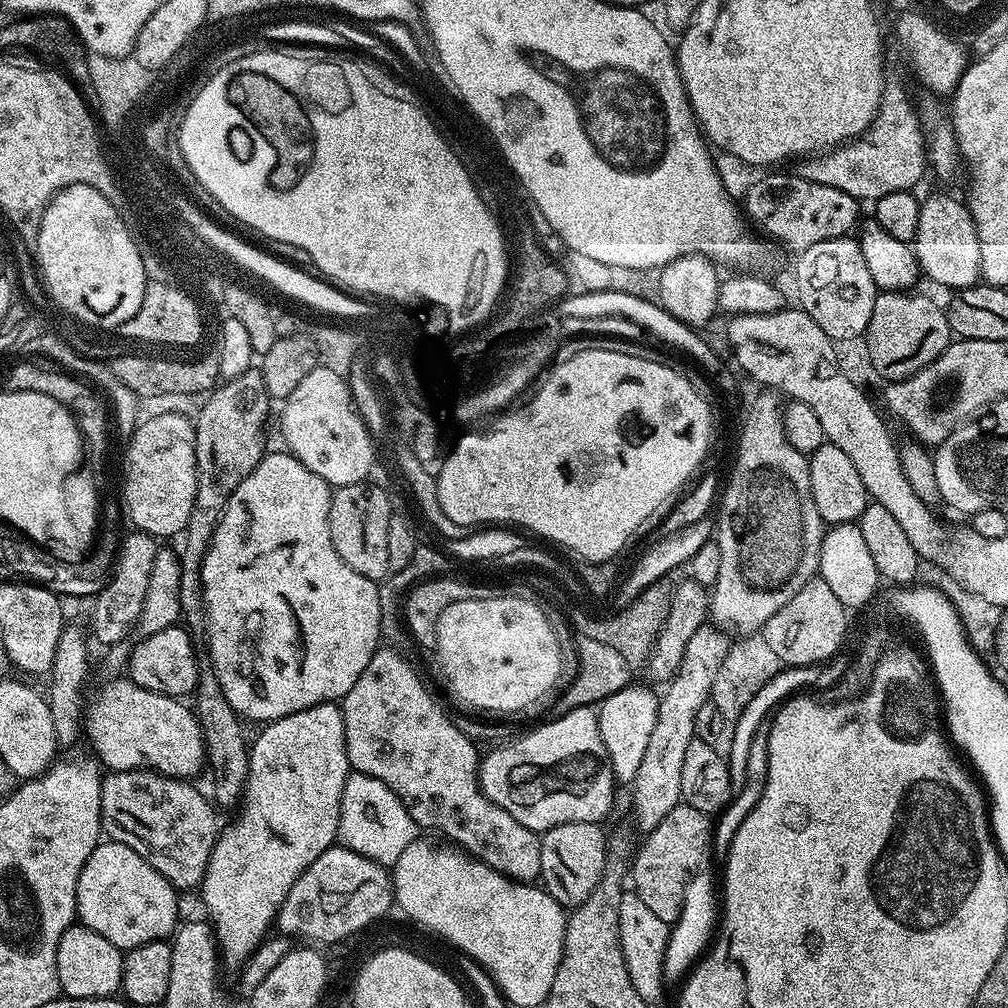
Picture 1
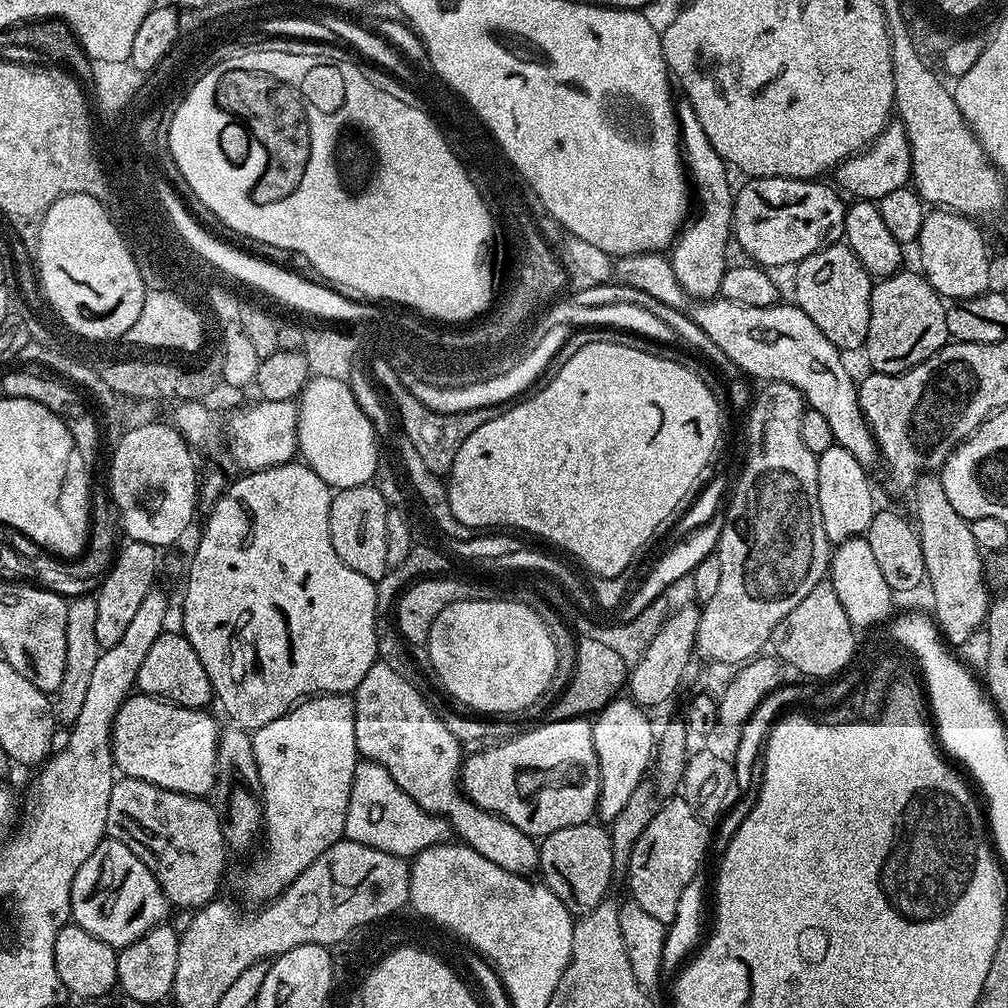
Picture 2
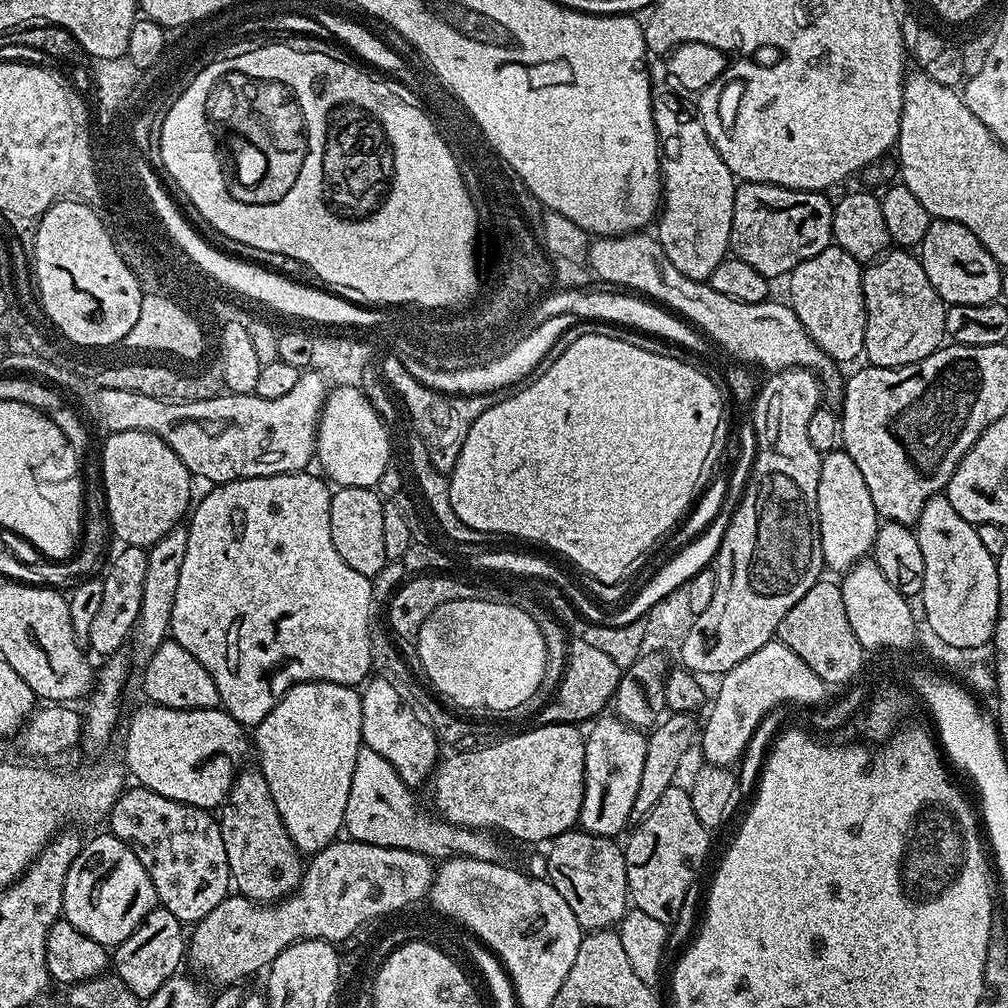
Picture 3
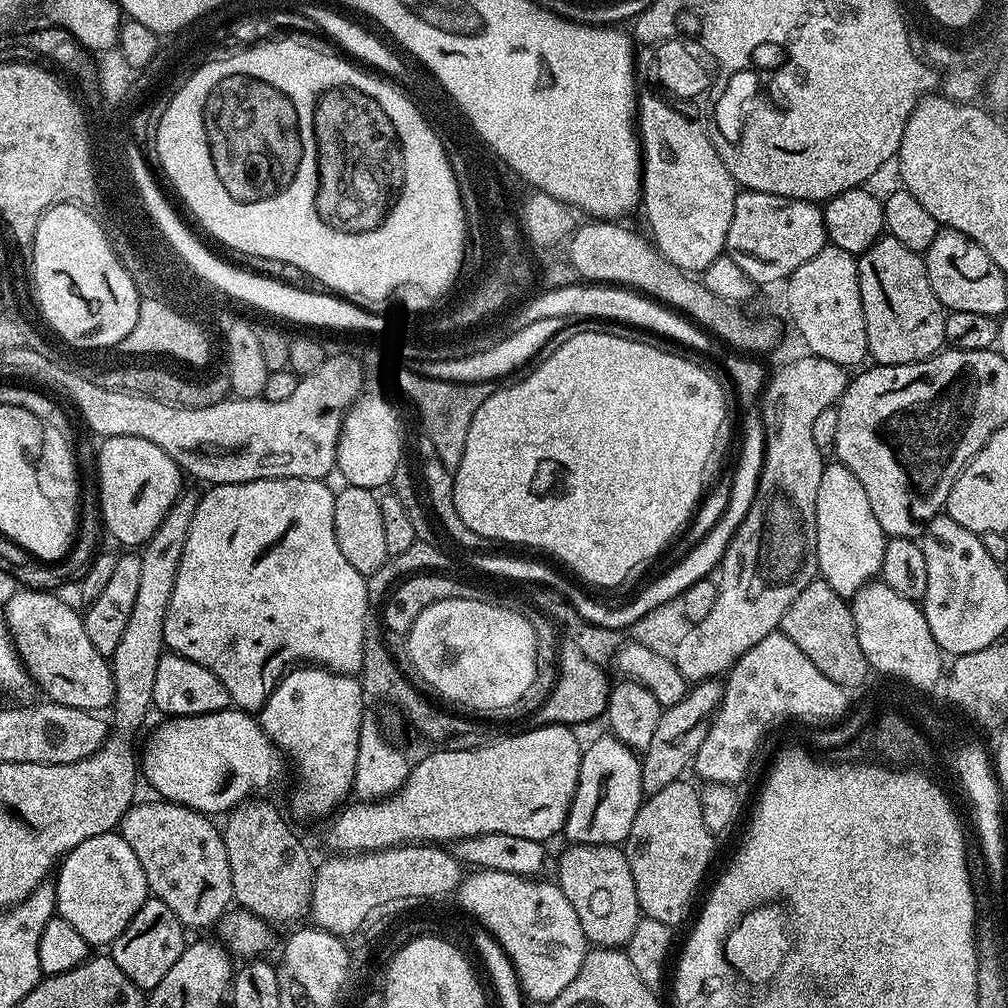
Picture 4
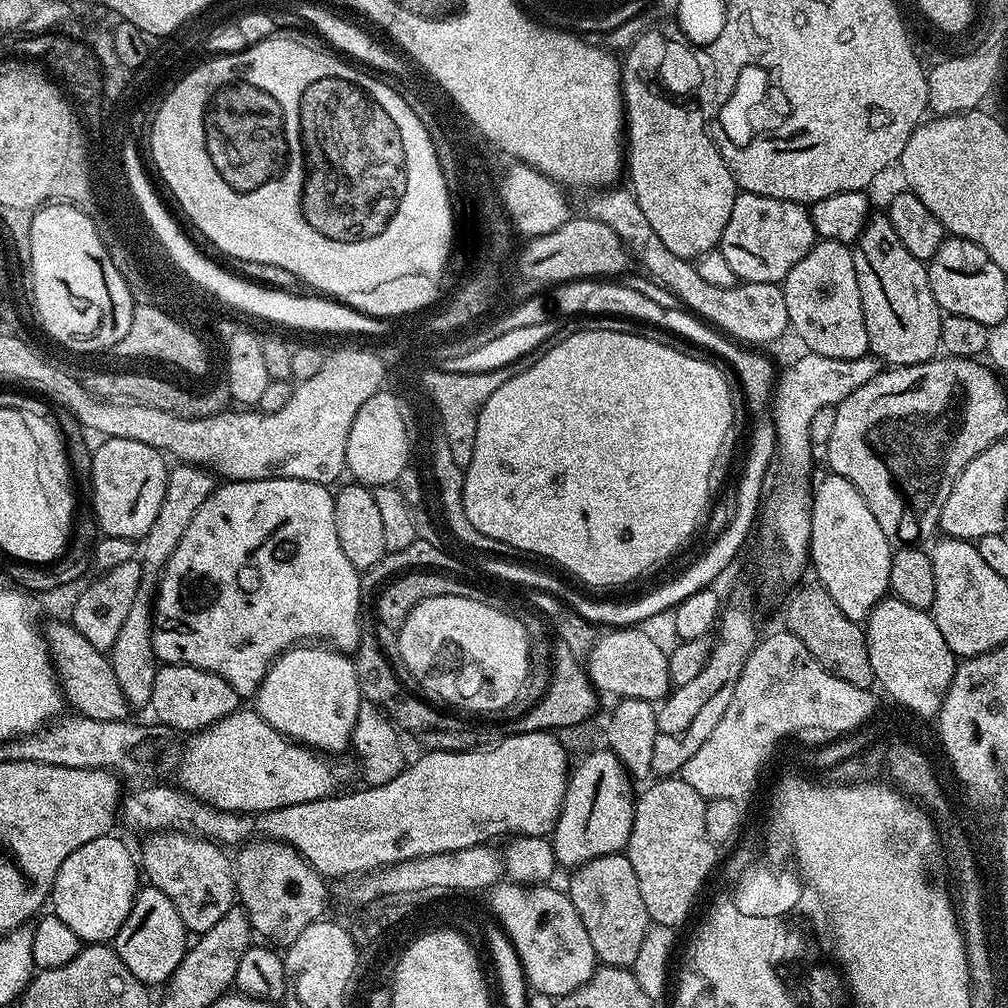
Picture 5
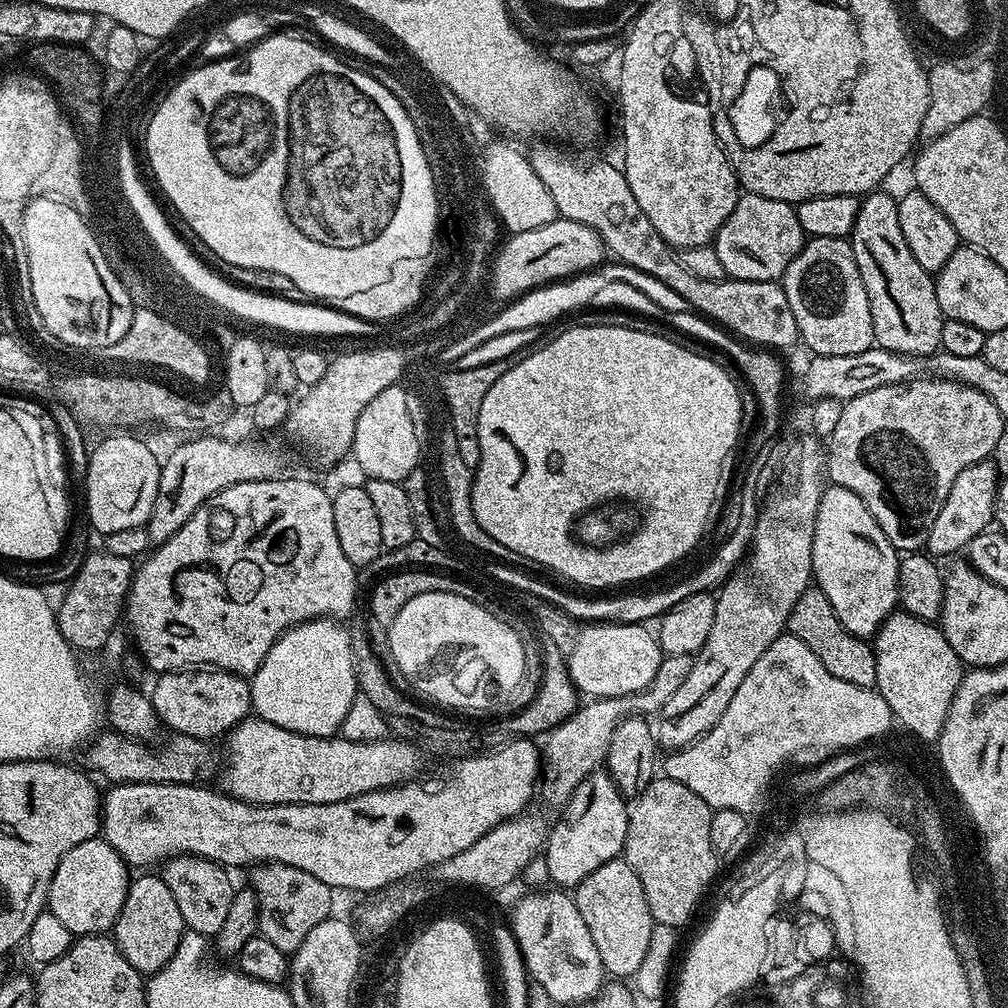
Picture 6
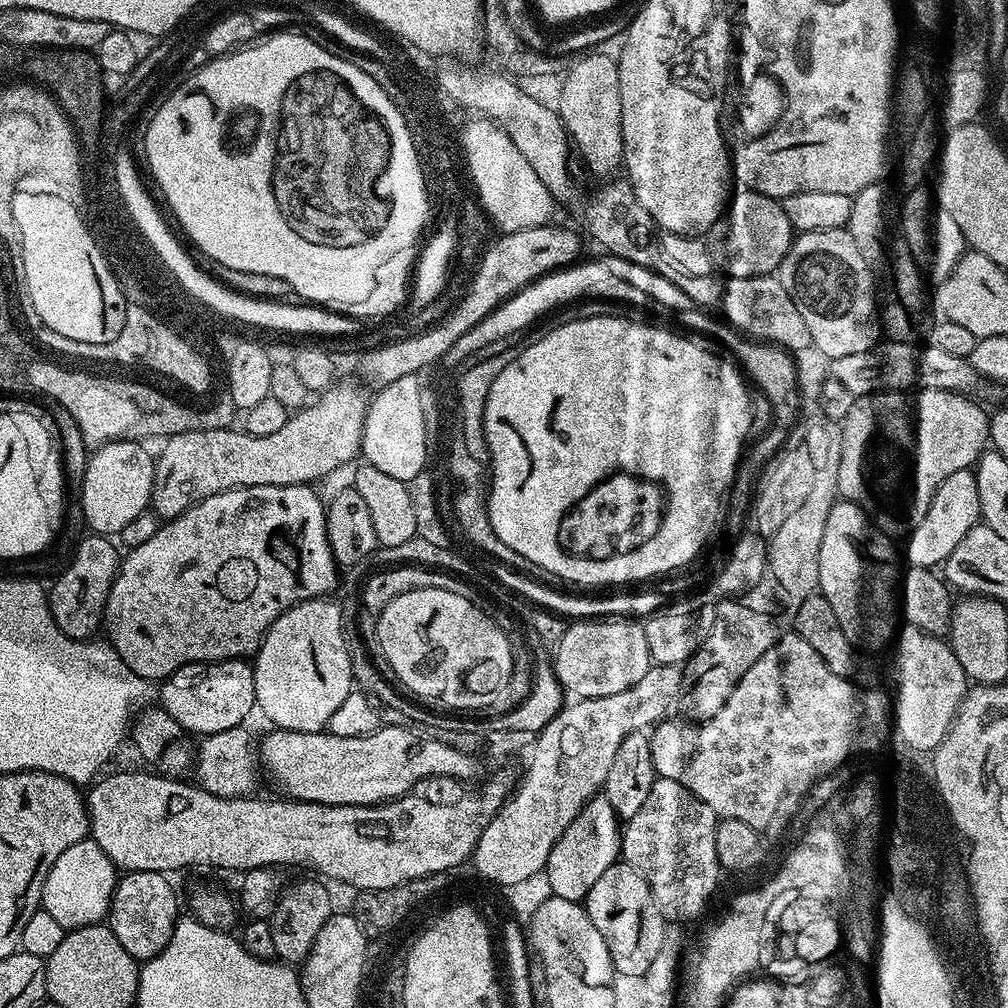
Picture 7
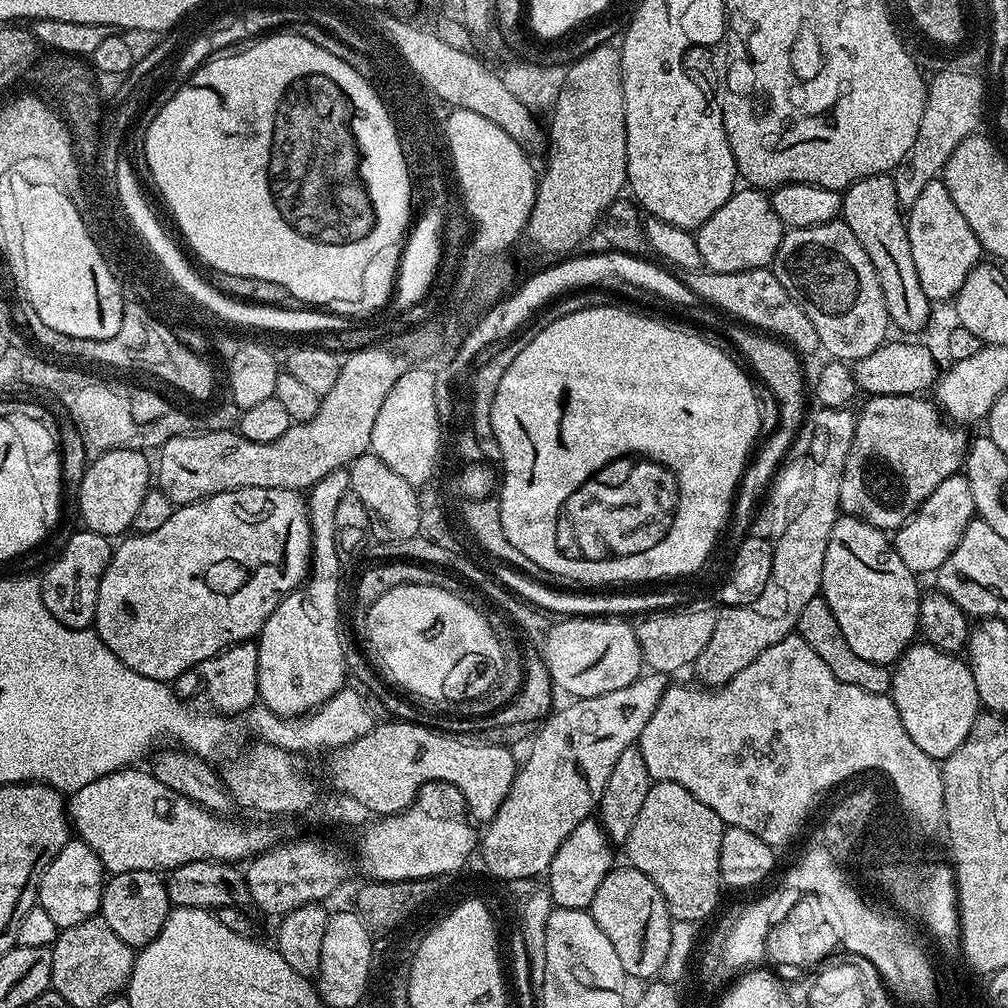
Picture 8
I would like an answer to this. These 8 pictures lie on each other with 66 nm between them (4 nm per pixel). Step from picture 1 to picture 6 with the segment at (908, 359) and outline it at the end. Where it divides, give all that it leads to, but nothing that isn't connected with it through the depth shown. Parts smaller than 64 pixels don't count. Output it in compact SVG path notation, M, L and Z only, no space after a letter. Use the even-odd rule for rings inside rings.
M881 190L867 193L860 200L850 243L854 262L858 262L862 274L862 286L866 286L870 298L870 318L874 322L876 344L903 356L923 358L932 355L940 348L946 317L938 306L933 273L918 266L918 258L910 254L910 246L906 238L902 238L896 200Z

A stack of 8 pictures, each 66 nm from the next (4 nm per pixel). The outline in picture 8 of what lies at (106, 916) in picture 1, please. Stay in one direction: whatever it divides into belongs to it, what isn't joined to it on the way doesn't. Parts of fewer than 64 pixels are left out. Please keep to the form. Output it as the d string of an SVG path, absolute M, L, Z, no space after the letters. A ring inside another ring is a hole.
M69 839L68 844L58 850L54 862L50 862L42 874L38 907L46 910L46 914L50 914L50 918L54 918L62 930L78 926L78 922L86 922L99 913L105 879L106 869L98 854L94 854L94 850L90 850L90 846L86 846L83 840Z

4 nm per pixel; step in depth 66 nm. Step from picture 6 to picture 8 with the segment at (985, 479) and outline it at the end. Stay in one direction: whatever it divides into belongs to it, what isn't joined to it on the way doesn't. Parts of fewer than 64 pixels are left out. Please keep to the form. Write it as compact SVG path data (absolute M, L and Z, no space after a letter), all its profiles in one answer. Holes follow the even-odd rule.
M957 474L938 482L938 486L926 502L906 523L894 532L894 543L898 558L906 562L906 566L917 574L935 573L950 558L954 546L962 538L966 526L976 516L974 494L970 494L970 482L967 476Z

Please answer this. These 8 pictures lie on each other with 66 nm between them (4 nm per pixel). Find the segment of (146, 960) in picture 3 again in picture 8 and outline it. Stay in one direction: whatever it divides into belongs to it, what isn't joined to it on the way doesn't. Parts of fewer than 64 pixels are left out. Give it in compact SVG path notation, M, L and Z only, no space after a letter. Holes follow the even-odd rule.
M130 870L109 875L104 881L104 893L100 899L99 916L133 950L145 948L162 930L166 922L170 905L168 885L159 872L150 870Z

